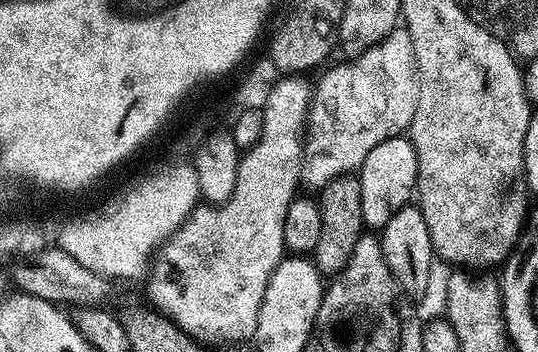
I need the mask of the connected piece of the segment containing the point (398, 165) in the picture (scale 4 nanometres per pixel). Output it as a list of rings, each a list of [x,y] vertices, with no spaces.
[[[407,138],[379,142],[379,146],[375,146],[375,150],[371,150],[371,154],[367,154],[367,158],[361,163],[359,179],[363,194],[365,228],[380,230],[387,222],[391,222],[391,218],[400,208],[406,207],[414,199],[417,186],[417,154],[412,142]]]

